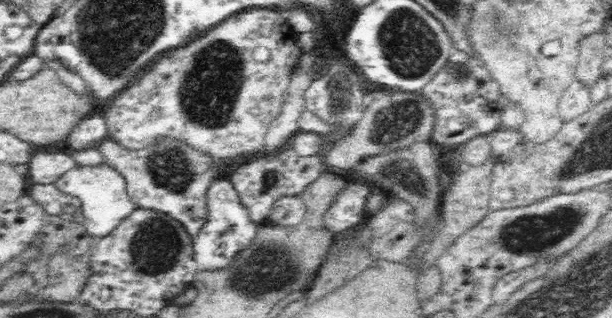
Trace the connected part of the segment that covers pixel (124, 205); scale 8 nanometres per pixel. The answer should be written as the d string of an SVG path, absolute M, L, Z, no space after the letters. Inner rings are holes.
M80 166L63 175L55 185L70 196L79 197L85 220L83 225L93 237L112 233L128 216L139 208L129 196L126 178L112 166Z

